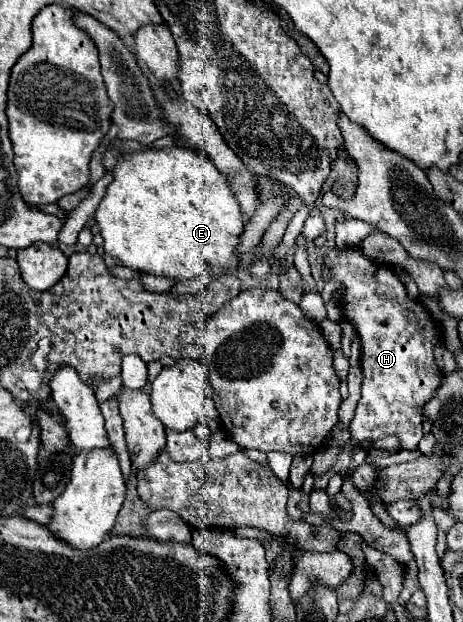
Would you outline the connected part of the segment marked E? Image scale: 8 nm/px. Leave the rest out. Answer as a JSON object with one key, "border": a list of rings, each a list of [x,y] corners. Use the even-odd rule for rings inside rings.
{"border":[[[185,146],[123,152],[109,174],[113,180],[95,210],[97,226],[105,238],[103,248],[109,256],[119,258],[131,270],[169,276],[177,282],[197,278],[203,272],[221,276],[227,268],[237,268],[235,248],[243,232],[243,216],[229,182],[209,160],[209,154]]]}

